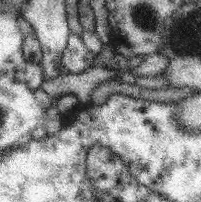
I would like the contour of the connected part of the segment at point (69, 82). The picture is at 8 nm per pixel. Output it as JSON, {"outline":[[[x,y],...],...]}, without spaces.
{"outline":[[[93,67],[87,68],[81,72],[59,74],[53,79],[44,80],[41,83],[41,90],[46,92],[53,102],[56,102],[59,96],[63,94],[72,94],[78,102],[78,106],[86,106],[90,104],[91,91],[103,81],[113,79],[116,74],[122,72],[107,68]]]}

